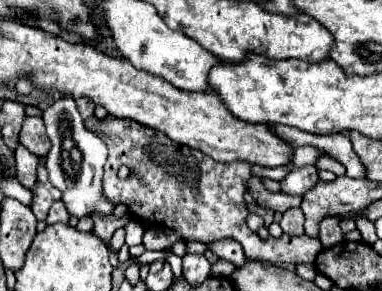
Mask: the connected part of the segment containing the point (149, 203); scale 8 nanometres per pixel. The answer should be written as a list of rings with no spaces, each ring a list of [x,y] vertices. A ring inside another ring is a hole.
[[[107,118],[107,120],[95,120],[97,132],[105,138],[105,144],[109,144],[109,160],[105,166],[105,176],[103,176],[103,196],[111,200],[115,206],[123,204],[127,210],[137,218],[143,220],[147,226],[167,226],[183,236],[183,240],[201,240],[201,242],[217,242],[223,238],[233,238],[237,240],[245,256],[251,260],[263,260],[269,264],[313,264],[315,256],[321,252],[319,248],[321,242],[317,238],[309,238],[307,234],[303,236],[289,236],[283,234],[281,238],[271,238],[263,242],[253,230],[247,226],[247,204],[245,204],[245,192],[247,192],[247,180],[253,176],[251,164],[247,162],[217,162],[203,154],[201,150],[175,144],[171,142],[165,134],[159,134],[157,130],[145,128],[137,124],[135,120],[119,120],[119,118]],[[125,164],[129,166],[135,174],[127,180],[119,180],[117,168]]]

